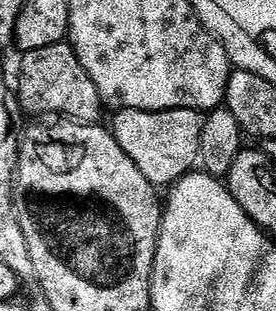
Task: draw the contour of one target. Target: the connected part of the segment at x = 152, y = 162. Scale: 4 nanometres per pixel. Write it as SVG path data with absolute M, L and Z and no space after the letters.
M119 110L113 115L114 125L112 131L120 148L132 158L135 164L135 171L141 177L147 178L156 188L173 187L178 182L195 169L199 161L198 149L202 139L202 126L204 118L197 110Z

